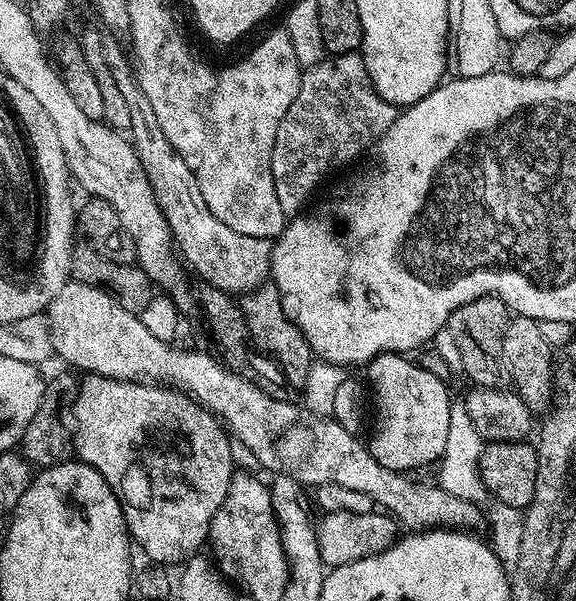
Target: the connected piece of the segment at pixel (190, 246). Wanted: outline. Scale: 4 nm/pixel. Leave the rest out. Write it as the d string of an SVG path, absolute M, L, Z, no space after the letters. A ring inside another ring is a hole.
M103 36L103 59L107 67L111 67L111 76L123 95L131 114L131 127L127 130L131 144L141 160L141 166L157 203L173 236L174 246L183 258L184 264L201 276L206 285L213 285L230 295L252 293L260 285L266 284L273 267L273 241L267 237L255 235L239 235L239 231L231 231L227 223L223 223L207 207L207 199L203 199L203 191L199 191L199 183L195 183L195 175L191 175L191 167L183 163L181 156L171 147L167 135L163 135L163 127L159 127L159 118L151 107L151 99L139 87L136 72L130 58L116 45L114 38Z

